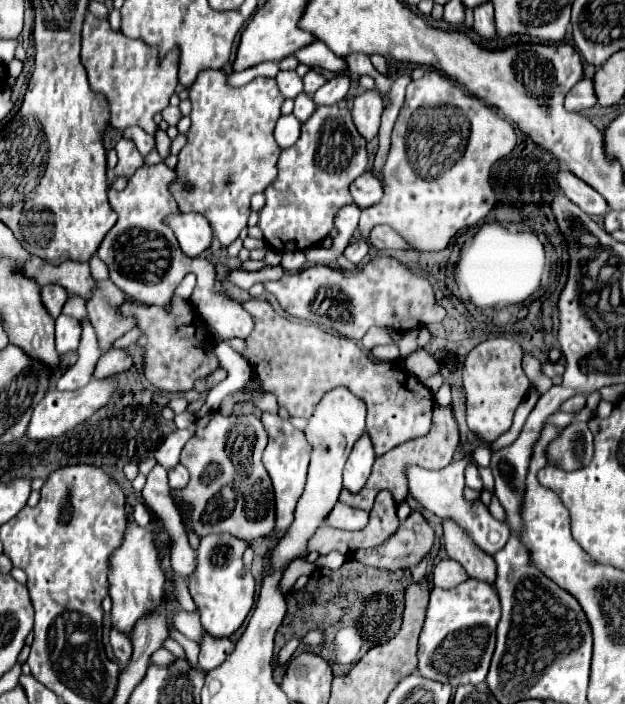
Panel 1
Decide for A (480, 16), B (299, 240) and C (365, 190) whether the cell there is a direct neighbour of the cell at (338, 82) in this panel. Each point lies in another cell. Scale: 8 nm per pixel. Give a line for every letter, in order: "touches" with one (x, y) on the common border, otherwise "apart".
A: apart
B: touches (332, 105)
C: apart

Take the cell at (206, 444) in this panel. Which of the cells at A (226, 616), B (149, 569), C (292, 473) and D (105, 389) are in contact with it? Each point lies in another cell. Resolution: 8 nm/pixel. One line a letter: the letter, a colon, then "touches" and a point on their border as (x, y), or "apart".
A: touches (227, 532)
B: apart
C: touches (267, 471)
D: apart

